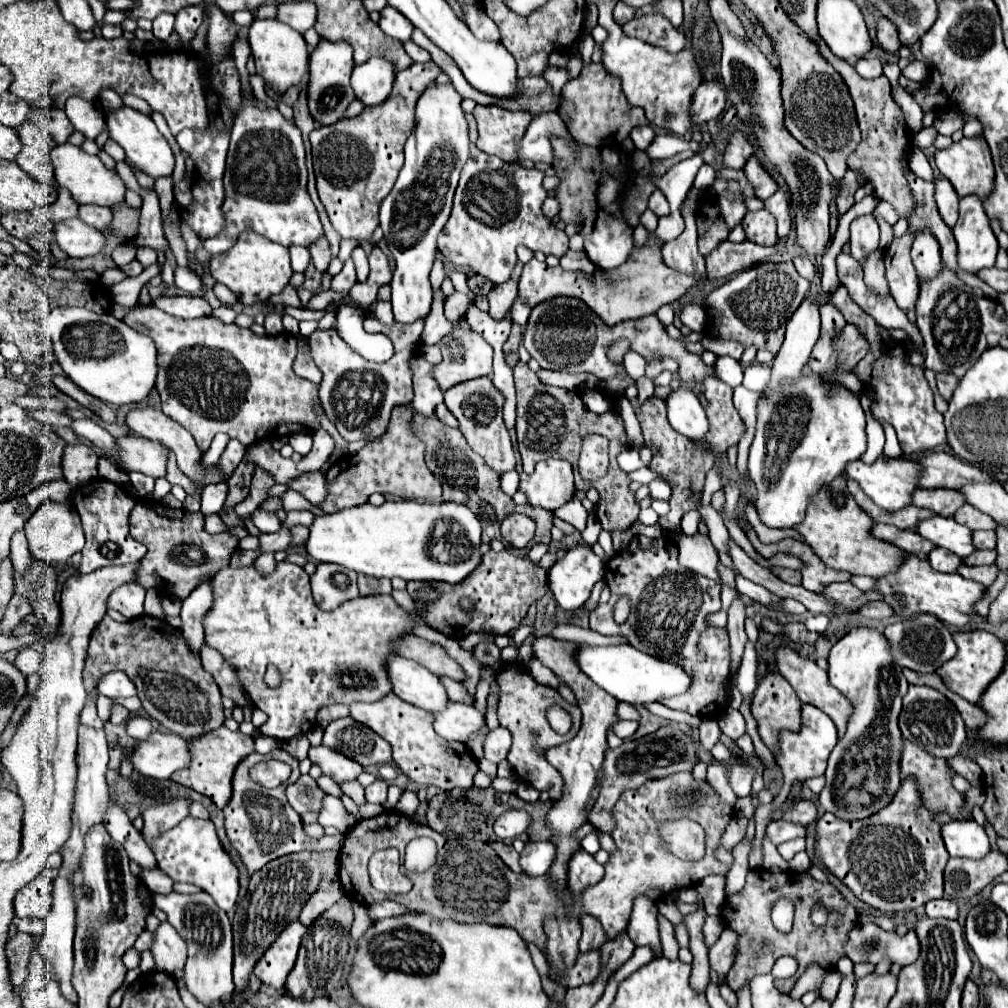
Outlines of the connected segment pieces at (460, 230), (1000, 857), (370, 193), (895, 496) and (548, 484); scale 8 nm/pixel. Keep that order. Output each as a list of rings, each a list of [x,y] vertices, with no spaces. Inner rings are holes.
[[[471,145],[471,157],[461,171],[453,211],[439,233],[437,249],[455,267],[467,265],[495,285],[505,283],[511,277],[517,261],[517,245],[561,259],[567,253],[569,237],[541,213],[541,203],[547,197],[541,183],[543,177],[545,175],[537,169],[523,169],[519,163],[505,163]]]
[[[989,851],[983,859],[949,859],[945,867],[945,895],[971,899],[1007,871],[1007,855]]]
[[[433,61],[413,63],[411,67],[397,73],[395,85],[393,85],[393,91],[391,91],[387,103],[367,109],[353,119],[341,119],[339,123],[311,131],[309,141],[313,147],[313,167],[315,167],[315,177],[317,177],[317,191],[319,191],[321,203],[325,205],[335,231],[343,239],[351,237],[351,239],[371,243],[373,231],[379,225],[379,203],[389,195],[389,191],[395,185],[395,179],[403,167],[403,145],[415,127],[415,103],[421,97],[421,93],[425,91],[425,87],[437,79],[439,73],[441,73],[441,69]]]
[[[881,455],[875,463],[871,465],[865,465],[863,461],[853,461],[847,465],[847,473],[851,479],[855,479],[863,491],[883,509],[887,511],[899,511],[907,505],[911,505],[911,497],[913,497],[913,491],[919,489],[919,477],[921,477],[921,465],[917,461],[911,461],[911,459],[905,459],[905,457],[897,457],[897,459],[891,459],[891,457],[885,457]]]
[[[539,461],[533,473],[519,473],[519,491],[525,493],[527,503],[555,511],[573,499],[573,471],[567,461]],[[533,473],[537,473],[537,477],[533,477]]]

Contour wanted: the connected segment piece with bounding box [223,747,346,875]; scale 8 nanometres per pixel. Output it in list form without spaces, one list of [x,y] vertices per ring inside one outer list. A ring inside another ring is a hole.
[[[281,747],[273,749],[267,755],[253,753],[247,759],[243,759],[241,765],[237,767],[235,777],[233,777],[233,797],[231,797],[229,805],[223,809],[223,813],[225,813],[225,829],[227,829],[229,843],[239,853],[239,857],[241,857],[243,867],[247,869],[247,873],[253,875],[265,863],[269,863],[269,861],[273,861],[277,857],[295,853],[295,851],[340,851],[346,837],[345,833],[326,837],[324,835],[321,839],[311,839],[311,837],[305,835],[299,813],[295,813],[293,807],[287,803],[287,797],[285,797],[287,785],[281,785],[277,789],[265,789],[265,787],[257,785],[251,779],[249,769],[255,763],[265,761],[265,759],[277,759],[277,761],[289,763],[293,767],[293,773],[291,773],[289,779],[297,781],[297,777],[299,777],[299,761],[291,753],[287,753],[285,749],[281,749]]]

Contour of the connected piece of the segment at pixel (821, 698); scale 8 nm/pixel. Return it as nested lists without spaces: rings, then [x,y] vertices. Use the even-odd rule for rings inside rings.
[[[783,647],[783,649],[777,649],[775,653],[775,659],[777,659],[777,667],[779,667],[779,673],[791,683],[791,687],[795,689],[795,693],[799,695],[799,699],[803,703],[809,703],[809,705],[815,705],[819,707],[821,711],[825,711],[837,725],[837,735],[839,739],[843,737],[843,731],[847,729],[847,719],[851,717],[851,701],[845,699],[845,695],[841,695],[841,691],[835,691],[835,687],[829,685],[829,679],[827,679],[827,671],[819,669],[815,661],[807,659],[807,657],[801,657],[799,653],[795,653],[793,649],[789,647]]]

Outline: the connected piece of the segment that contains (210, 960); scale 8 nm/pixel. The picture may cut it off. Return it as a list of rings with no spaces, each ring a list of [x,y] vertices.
[[[207,893],[195,895],[155,895],[153,903],[167,913],[167,921],[177,929],[187,943],[187,963],[183,969],[183,981],[187,991],[205,1007],[211,1007],[223,995],[229,995],[235,985],[231,977],[233,967],[233,935],[227,913]]]

